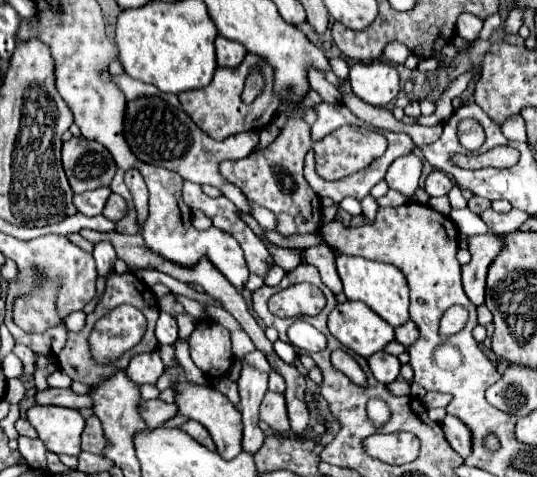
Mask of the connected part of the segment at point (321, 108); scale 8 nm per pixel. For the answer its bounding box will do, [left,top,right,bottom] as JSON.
[311,102,370,142]

